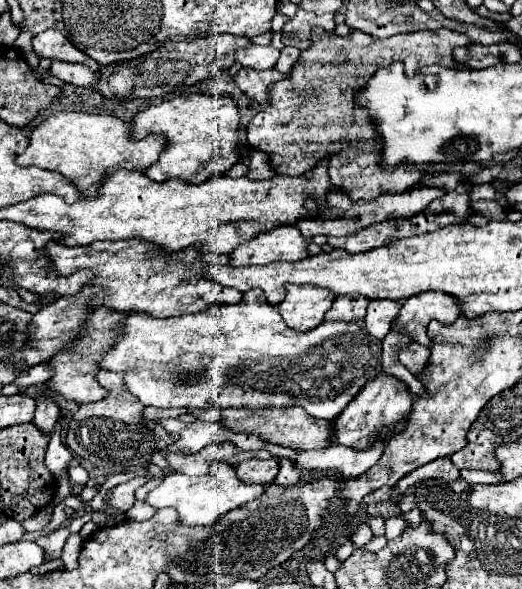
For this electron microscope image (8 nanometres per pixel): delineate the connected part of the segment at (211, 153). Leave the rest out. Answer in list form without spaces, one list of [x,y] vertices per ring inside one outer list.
[[[186,95],[136,113],[130,121],[130,139],[144,139],[148,135],[162,135],[166,139],[160,159],[144,169],[148,179],[156,183],[182,179],[184,183],[198,185],[214,175],[224,175],[234,163],[240,161],[236,133],[238,123],[240,117],[230,97]]]

